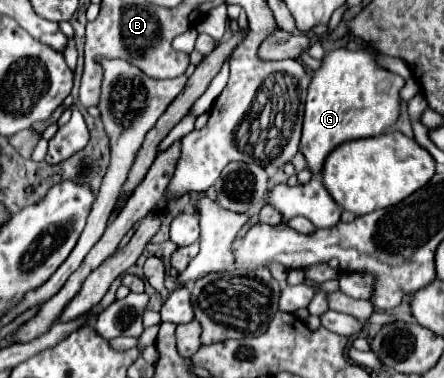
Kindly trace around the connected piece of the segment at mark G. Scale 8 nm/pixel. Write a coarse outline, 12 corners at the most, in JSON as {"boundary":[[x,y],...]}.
{"boundary":[[367,50],[313,72],[299,150],[321,174],[331,150],[383,134],[405,80]]}

